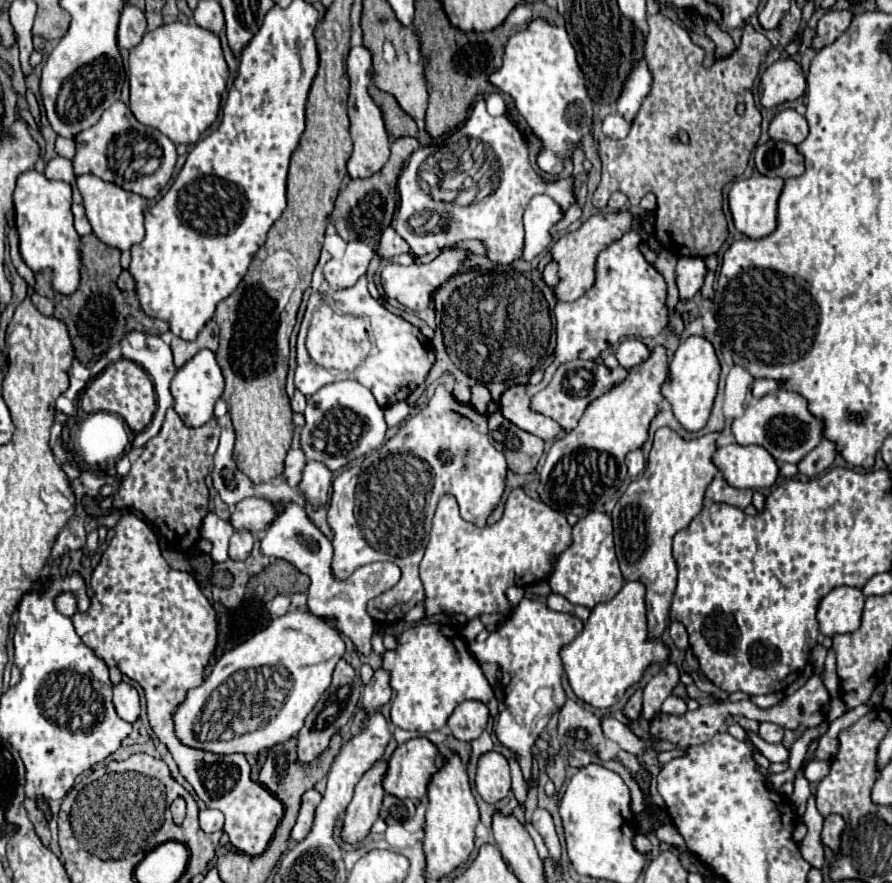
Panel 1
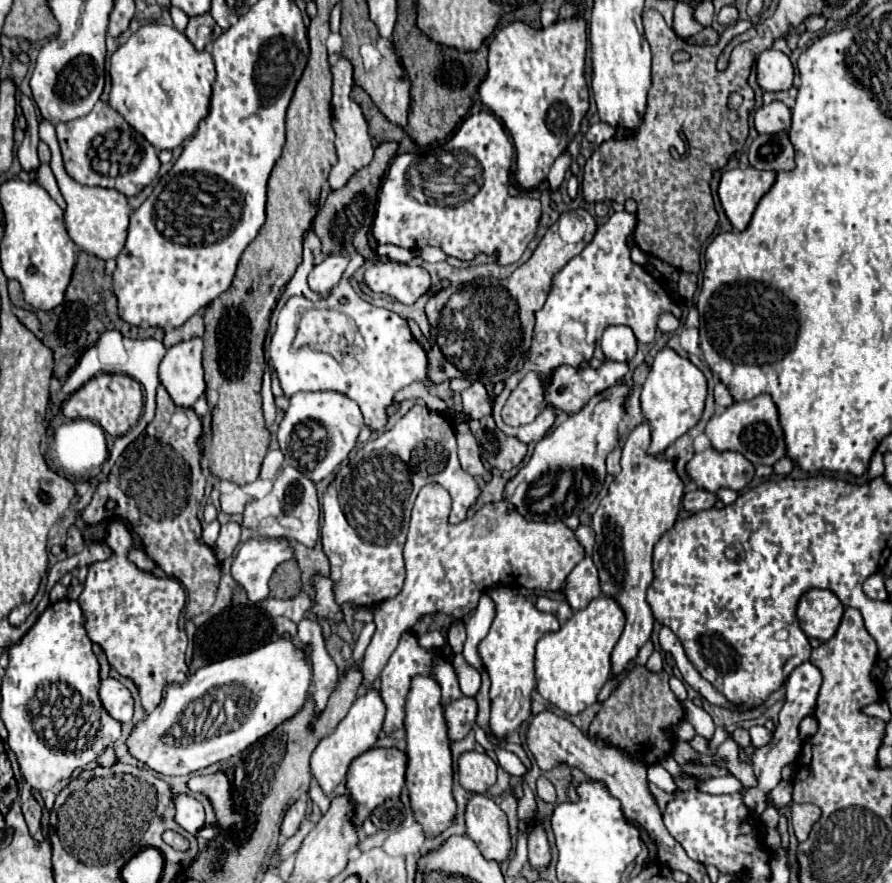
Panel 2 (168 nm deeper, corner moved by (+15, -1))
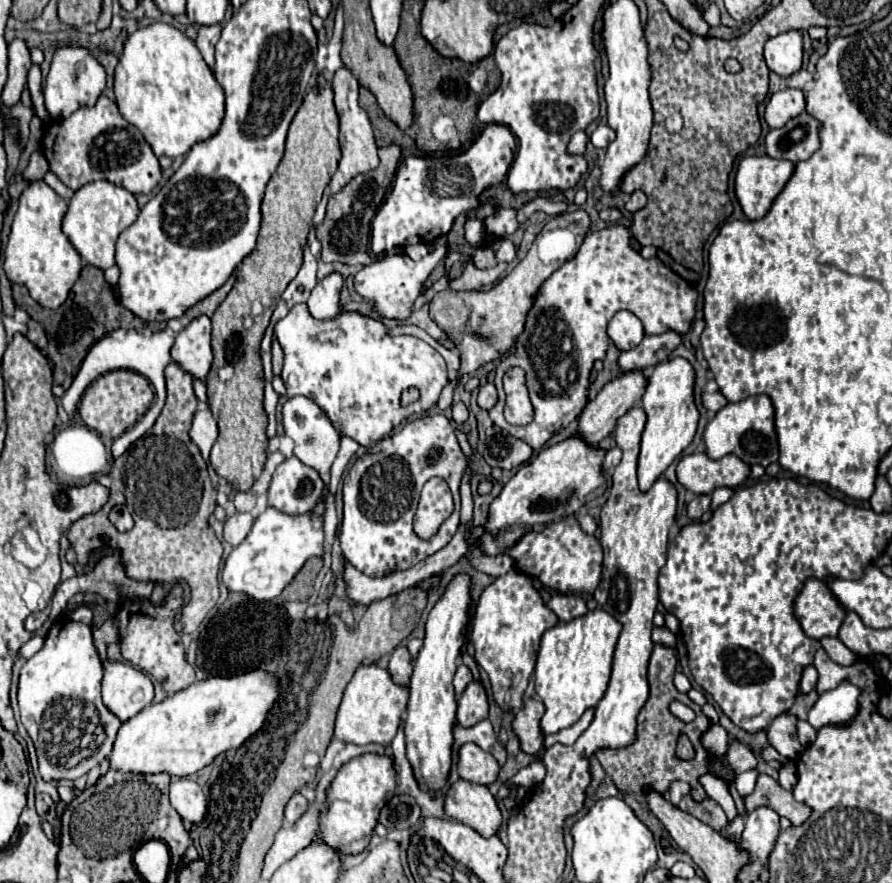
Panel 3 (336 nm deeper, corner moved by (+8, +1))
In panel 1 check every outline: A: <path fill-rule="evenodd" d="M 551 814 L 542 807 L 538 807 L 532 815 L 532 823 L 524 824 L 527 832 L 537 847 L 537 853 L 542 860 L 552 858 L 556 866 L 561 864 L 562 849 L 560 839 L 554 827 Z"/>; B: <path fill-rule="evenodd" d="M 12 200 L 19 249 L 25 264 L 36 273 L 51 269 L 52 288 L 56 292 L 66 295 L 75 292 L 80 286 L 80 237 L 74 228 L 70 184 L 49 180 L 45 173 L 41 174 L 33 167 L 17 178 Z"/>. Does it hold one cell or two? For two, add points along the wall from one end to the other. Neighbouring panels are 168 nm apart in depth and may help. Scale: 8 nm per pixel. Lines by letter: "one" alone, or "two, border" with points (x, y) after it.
A: two, border (532, 822), (532, 825), (542, 838), (549, 856)
B: one

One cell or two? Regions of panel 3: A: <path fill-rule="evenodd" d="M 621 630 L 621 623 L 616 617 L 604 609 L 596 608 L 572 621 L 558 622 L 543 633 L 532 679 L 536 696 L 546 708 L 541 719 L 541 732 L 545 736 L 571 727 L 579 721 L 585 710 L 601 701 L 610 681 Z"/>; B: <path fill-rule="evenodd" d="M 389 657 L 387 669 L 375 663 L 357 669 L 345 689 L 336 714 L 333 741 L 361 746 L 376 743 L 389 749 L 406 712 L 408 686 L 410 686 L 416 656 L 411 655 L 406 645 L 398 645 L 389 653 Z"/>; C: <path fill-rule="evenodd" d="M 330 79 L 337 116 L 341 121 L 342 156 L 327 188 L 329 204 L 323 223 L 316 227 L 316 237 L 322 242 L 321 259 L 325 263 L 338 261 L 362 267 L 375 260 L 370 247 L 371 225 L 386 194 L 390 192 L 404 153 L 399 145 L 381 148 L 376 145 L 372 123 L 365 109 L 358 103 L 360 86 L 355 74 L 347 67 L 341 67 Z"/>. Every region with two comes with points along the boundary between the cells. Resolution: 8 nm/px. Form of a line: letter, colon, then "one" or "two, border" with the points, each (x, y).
A: one
B: two, border (388, 668), (387, 671), (391, 679), (397, 684), (407, 687)
C: two, border (378, 148), (379, 162), (374, 168), (356, 174), (338, 191), (330, 194)

